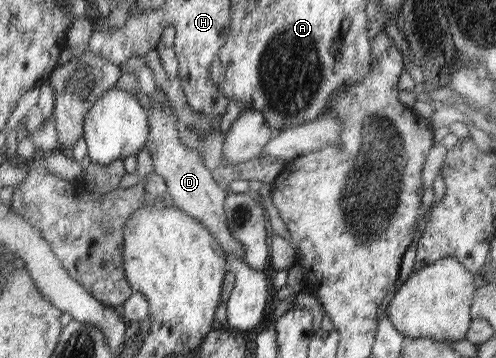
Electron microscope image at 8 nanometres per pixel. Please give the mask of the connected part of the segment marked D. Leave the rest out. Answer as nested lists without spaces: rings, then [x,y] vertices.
[[[152,99],[151,101],[150,108],[147,109],[150,120],[150,137],[147,139],[145,148],[153,159],[155,173],[165,180],[168,187],[167,194],[172,198],[175,206],[187,212],[187,215],[194,216],[199,223],[203,223],[209,228],[226,252],[227,258],[229,255],[236,255],[245,260],[246,247],[235,237],[226,222],[225,203],[230,192],[229,189],[221,187],[213,180],[211,170],[203,165],[197,150],[189,150],[181,143],[179,138],[181,127],[178,127],[181,124],[174,114],[174,109],[171,107],[164,112],[161,106],[154,104]]]

